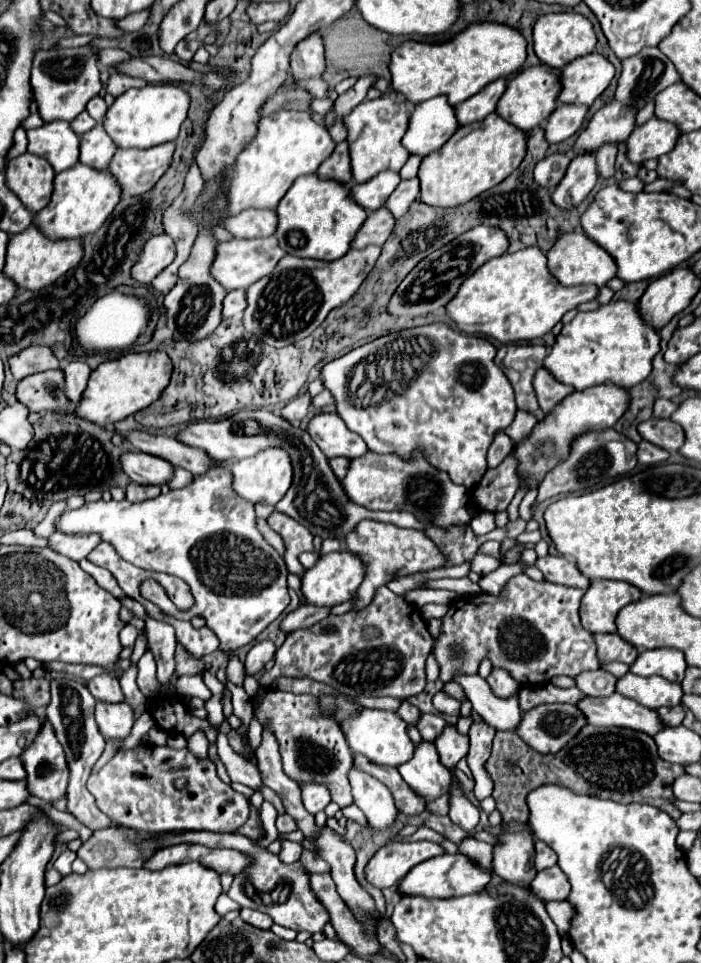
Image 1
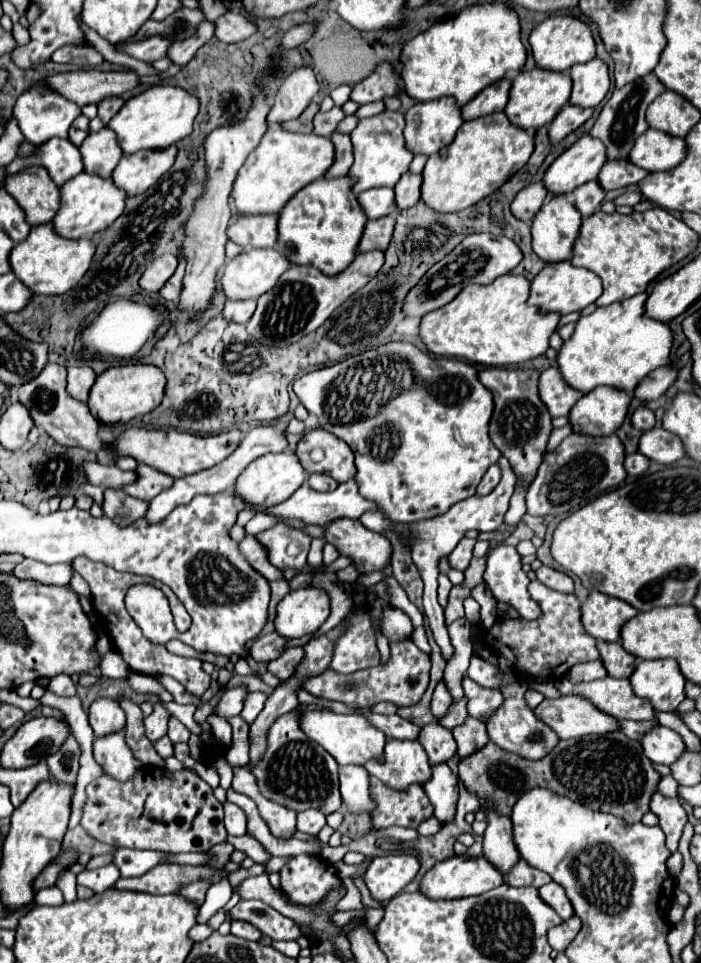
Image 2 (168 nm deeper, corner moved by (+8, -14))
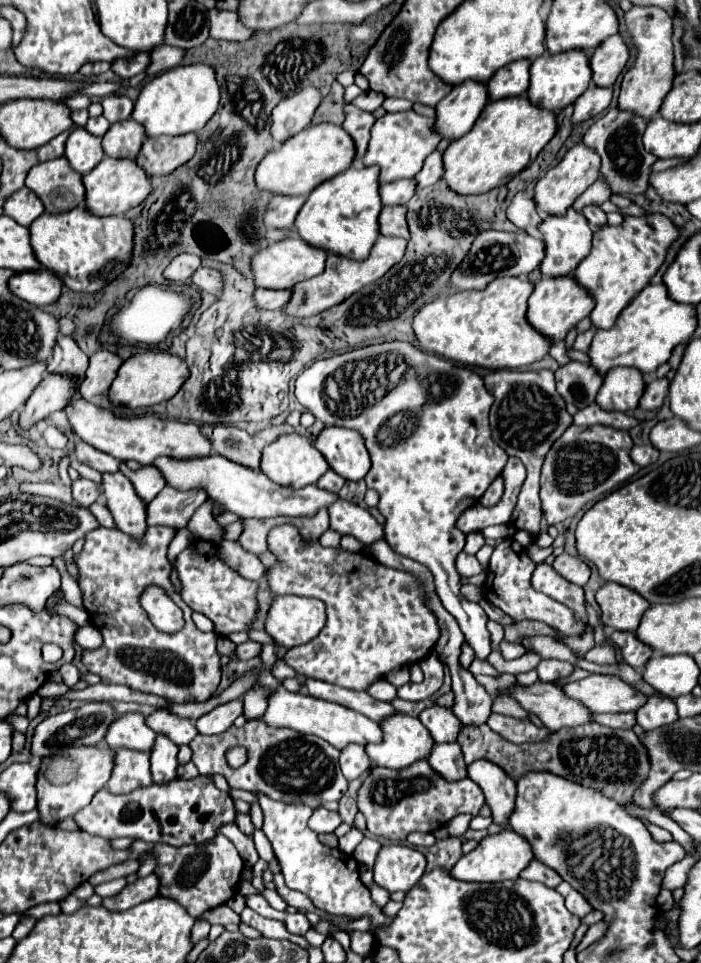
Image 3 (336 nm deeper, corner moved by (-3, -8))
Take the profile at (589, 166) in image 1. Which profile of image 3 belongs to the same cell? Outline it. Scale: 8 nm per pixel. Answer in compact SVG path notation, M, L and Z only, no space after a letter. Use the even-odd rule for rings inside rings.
M568 208L564 216L546 216L542 224L538 226L542 232L542 240L546 244L546 256L540 264L540 270L544 276L566 276L576 270L582 258L588 256L592 248L592 226L588 220L584 220L582 212L576 212L574 208Z

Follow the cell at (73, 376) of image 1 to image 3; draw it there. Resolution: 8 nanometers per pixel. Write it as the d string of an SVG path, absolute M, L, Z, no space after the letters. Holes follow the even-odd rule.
M96 352L90 356L90 366L88 366L88 372L86 372L86 378L80 386L80 394L90 400L92 396L98 396L98 394L104 394L112 380L116 378L116 370L120 368L122 360L112 354L112 352Z

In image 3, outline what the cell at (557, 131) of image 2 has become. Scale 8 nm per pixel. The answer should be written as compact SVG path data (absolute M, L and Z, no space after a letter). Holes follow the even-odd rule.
M590 86L576 102L574 102L574 114L572 114L572 124L580 124L588 118L594 118L596 114L604 112L610 106L612 100L612 90L610 88L598 88Z

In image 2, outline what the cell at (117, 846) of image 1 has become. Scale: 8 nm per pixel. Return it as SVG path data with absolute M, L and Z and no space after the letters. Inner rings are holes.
M115 864L97 868L97 870L83 870L77 876L77 884L87 886L87 888L91 888L97 894L109 890L117 880L119 880L119 868Z

